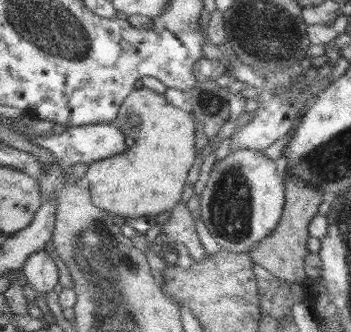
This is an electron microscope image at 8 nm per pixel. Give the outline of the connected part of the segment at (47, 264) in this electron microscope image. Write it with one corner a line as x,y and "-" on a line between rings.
45,249
32,253
22,265
23,275
27,277
28,290
32,295
49,297
59,289
57,266
53,255

